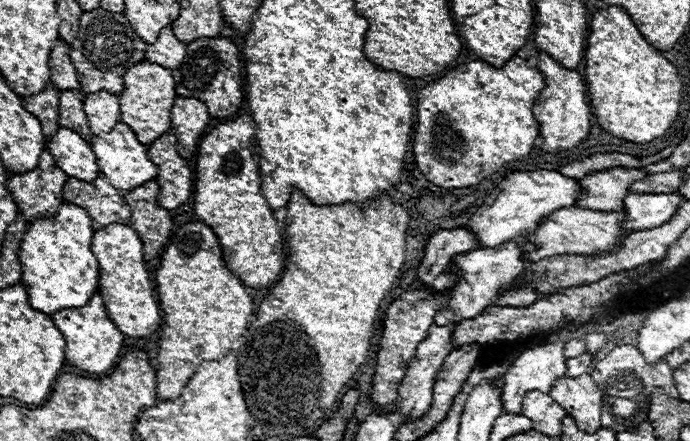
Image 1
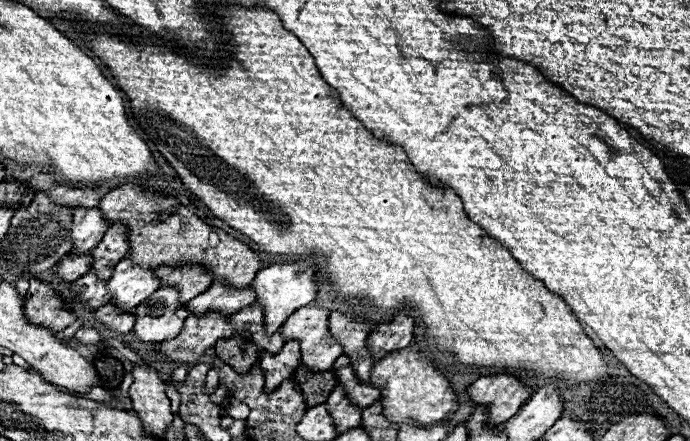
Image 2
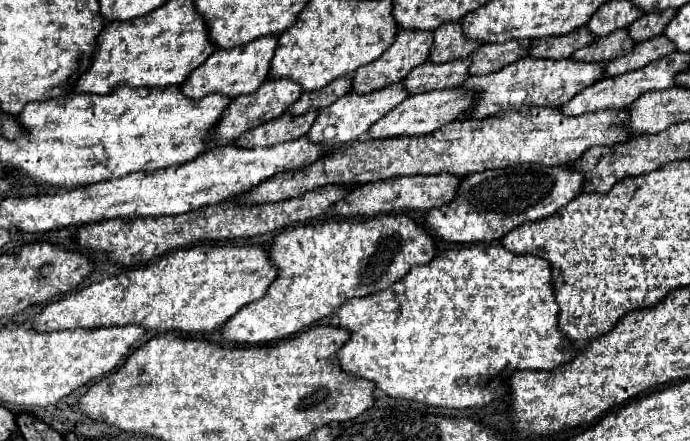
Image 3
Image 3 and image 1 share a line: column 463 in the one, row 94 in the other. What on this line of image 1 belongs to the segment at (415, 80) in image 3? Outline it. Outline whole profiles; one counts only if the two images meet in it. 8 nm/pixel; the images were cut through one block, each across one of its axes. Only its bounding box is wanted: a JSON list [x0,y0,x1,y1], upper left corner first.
[58,90,92,140]

